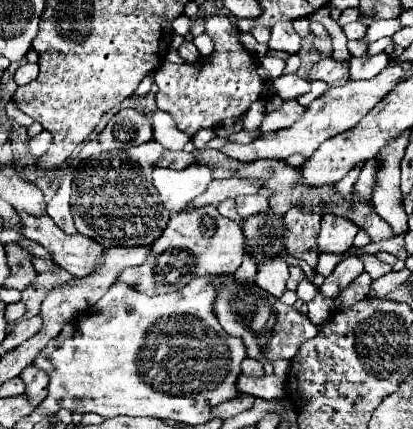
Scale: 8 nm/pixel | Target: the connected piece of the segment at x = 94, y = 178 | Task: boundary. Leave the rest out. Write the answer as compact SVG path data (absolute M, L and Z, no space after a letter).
M148 140L146 144L128 150L94 154L88 160L82 160L74 168L70 200L76 230L98 240L106 248L110 248L112 244L152 244L156 238L160 238L170 220L170 212L164 210L160 198L156 198L156 190L152 186L152 168L186 168L190 164L192 154L184 150L168 150L156 140Z

